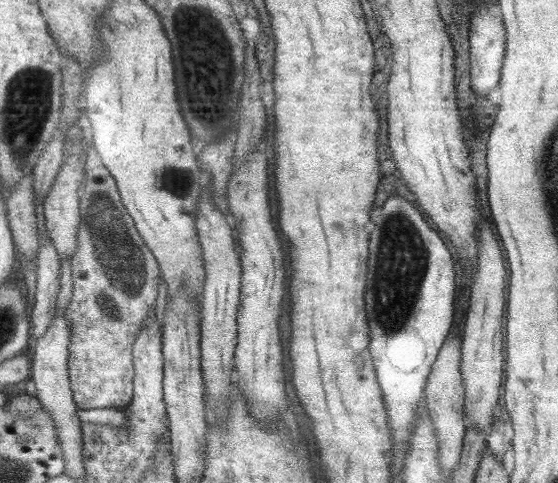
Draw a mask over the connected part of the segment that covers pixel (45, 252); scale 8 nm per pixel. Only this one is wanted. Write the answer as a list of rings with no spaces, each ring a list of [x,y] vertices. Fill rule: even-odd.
[[[51,234],[40,236],[41,255],[38,260],[37,301],[33,304],[33,335],[39,341],[57,317],[57,301],[61,295],[61,275],[63,275],[63,257],[51,238]]]

